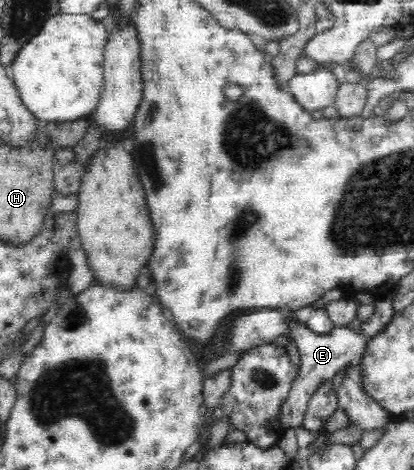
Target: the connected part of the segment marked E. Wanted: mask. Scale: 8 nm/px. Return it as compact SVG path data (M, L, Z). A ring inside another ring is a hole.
M393 300L377 301L373 313L369 313L371 317L361 323L359 331L350 329L348 326L334 327L333 331L327 335L311 333L303 320L303 314L300 314L298 311L287 309L281 310L281 312L282 319L284 319L284 324L286 325L287 335L291 340L295 341L301 357L301 365L297 371L296 379L288 394L287 401L281 407L281 423L284 425L284 429L287 429L297 428L302 425L313 388L321 380L333 378L336 373L345 370L345 367L350 363L359 362L365 355L369 341L371 341L373 336L379 335L379 332L383 331L388 323L391 323L391 319L393 319L396 312Z

